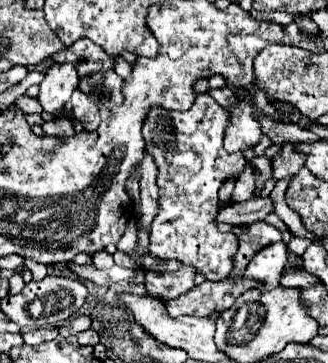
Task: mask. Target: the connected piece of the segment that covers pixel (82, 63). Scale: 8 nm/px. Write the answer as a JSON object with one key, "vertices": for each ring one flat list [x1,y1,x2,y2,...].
{"vertices":[[79,39,71,47,67,47,63,53,57,53,51,59,55,63,75,65,75,69,77,69,77,73,81,77,89,77,89,75,93,75,97,71,113,70,115,66,115,59,107,55,91,39]]}

